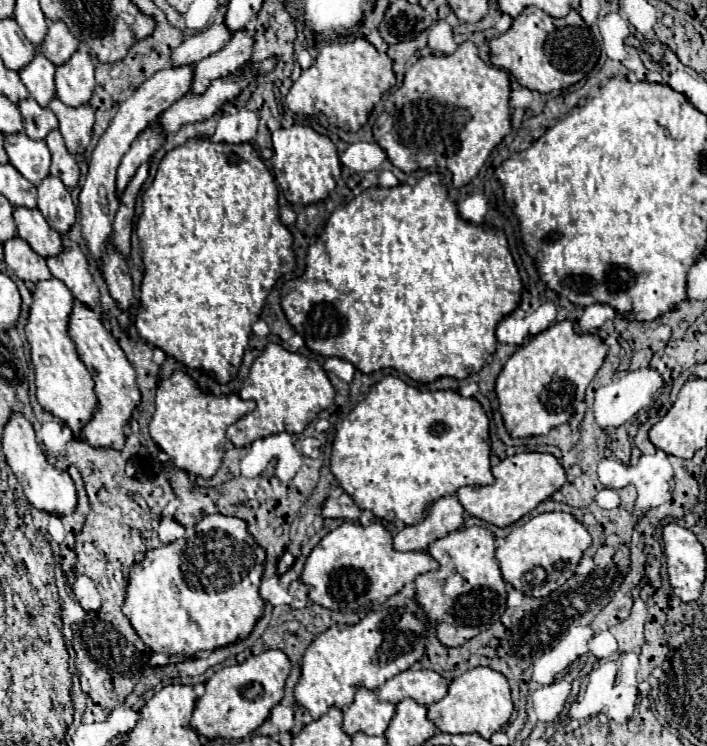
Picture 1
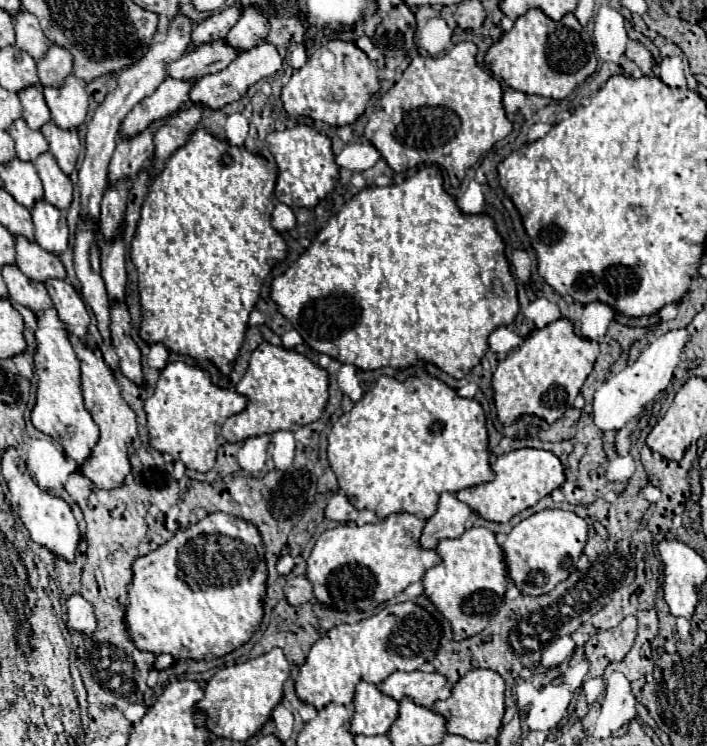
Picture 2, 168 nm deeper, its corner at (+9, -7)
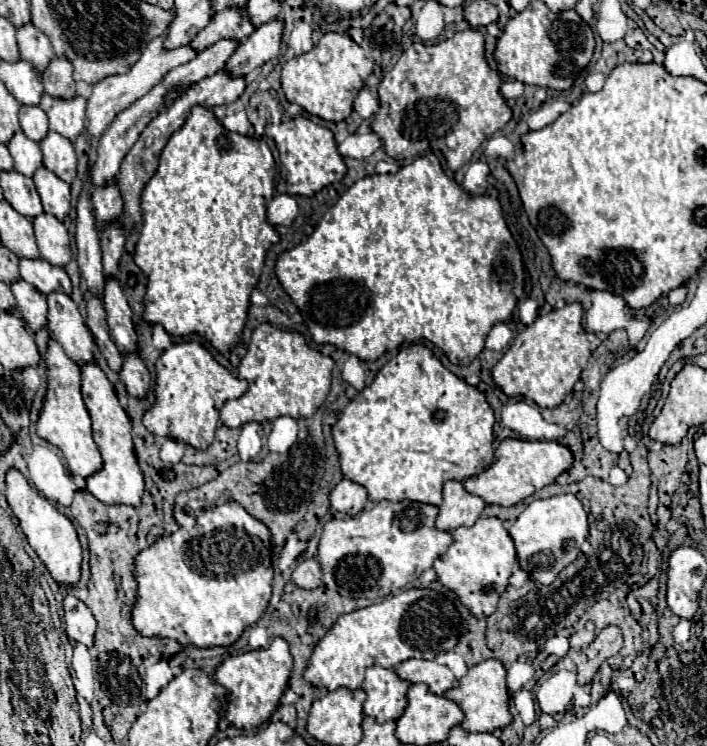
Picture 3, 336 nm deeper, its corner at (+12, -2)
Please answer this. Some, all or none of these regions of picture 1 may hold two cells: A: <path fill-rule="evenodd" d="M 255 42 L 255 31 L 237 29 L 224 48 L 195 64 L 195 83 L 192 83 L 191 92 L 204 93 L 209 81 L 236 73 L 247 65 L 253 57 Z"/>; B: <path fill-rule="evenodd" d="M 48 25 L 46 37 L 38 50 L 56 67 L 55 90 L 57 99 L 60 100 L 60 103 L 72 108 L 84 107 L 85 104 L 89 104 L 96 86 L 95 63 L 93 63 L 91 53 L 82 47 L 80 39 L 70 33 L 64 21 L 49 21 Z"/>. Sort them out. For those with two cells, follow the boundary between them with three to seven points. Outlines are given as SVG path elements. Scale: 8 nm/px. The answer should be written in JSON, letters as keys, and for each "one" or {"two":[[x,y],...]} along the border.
{"A":"one","B":{"two":[[82,47],[65,63],[56,67]]}}

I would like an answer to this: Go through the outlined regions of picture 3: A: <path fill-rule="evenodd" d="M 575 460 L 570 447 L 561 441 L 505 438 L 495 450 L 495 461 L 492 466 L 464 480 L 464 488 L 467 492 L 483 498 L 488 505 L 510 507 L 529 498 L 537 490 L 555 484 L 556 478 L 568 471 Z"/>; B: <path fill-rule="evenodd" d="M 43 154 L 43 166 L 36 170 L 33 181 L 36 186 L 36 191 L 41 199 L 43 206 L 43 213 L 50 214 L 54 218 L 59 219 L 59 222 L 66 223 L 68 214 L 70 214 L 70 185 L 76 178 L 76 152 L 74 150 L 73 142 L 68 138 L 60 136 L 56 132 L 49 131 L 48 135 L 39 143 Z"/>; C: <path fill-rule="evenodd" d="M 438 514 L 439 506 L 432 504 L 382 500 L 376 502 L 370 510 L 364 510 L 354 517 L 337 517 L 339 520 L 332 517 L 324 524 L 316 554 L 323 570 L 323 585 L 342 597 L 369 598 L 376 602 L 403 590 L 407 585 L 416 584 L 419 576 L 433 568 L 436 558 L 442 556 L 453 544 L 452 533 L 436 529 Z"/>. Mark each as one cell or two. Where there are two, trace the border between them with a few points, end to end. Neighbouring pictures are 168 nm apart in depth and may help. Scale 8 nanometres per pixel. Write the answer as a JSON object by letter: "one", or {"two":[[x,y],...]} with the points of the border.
{"A":"one","B":{"two":[[43,164],[56,174],[69,185]]},"C":"one"}

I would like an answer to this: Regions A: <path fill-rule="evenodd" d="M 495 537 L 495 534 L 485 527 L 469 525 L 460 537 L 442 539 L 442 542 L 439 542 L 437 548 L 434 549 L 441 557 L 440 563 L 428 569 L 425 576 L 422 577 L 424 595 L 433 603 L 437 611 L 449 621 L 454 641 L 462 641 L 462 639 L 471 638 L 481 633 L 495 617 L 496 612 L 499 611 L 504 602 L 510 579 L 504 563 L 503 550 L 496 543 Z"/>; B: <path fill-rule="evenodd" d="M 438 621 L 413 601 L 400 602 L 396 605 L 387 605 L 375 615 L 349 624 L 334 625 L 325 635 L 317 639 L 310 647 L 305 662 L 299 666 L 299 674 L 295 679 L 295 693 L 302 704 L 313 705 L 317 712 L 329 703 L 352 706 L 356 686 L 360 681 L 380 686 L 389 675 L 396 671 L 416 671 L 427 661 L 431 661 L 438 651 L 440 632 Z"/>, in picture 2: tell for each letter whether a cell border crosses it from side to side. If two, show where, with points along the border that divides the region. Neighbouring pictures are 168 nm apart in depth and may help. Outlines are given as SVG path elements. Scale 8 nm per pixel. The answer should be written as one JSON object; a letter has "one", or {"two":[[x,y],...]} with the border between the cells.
{"A":"one","B":"one"}

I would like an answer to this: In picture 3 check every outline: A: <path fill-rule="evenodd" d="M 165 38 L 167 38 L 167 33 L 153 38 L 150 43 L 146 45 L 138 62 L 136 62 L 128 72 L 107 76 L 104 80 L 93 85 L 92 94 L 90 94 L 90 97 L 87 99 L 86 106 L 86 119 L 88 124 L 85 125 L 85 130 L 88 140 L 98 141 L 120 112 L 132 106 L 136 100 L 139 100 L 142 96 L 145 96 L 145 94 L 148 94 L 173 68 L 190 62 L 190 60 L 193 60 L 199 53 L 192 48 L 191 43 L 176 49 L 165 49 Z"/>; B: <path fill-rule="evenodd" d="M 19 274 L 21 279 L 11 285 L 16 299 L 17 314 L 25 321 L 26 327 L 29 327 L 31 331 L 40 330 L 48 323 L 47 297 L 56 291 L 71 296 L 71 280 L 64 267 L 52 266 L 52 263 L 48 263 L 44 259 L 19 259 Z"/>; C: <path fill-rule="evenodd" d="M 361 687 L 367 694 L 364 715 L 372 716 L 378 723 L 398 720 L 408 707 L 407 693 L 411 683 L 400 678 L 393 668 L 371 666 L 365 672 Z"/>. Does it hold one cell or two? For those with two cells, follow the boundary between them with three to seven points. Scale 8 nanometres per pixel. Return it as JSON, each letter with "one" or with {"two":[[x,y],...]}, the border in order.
{"A":"one","B":{"two":[[21,279],[24,279],[47,296]]},"C":"one"}

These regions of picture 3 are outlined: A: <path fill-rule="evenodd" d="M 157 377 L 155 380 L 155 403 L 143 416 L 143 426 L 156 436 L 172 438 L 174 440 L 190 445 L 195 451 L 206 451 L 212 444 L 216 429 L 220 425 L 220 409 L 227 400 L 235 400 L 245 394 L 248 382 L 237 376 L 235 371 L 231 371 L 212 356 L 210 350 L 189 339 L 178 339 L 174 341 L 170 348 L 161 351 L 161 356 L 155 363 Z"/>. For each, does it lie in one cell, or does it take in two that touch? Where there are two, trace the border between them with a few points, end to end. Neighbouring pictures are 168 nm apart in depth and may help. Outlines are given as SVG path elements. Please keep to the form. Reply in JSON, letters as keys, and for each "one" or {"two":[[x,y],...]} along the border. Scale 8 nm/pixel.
{"A":"one"}

